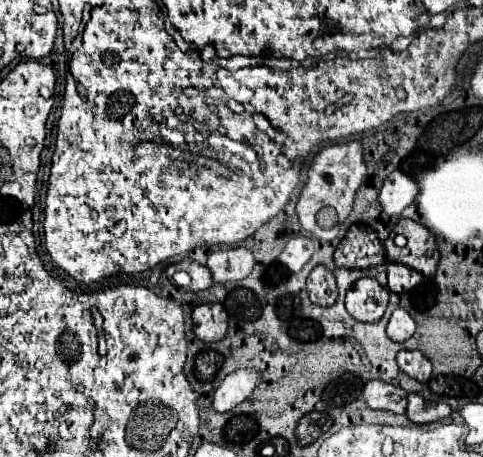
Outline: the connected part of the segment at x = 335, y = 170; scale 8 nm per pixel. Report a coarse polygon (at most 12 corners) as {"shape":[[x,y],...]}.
{"shape":[[361,142],[325,146],[309,168],[297,216],[319,240],[323,206],[349,216],[367,166]]}

